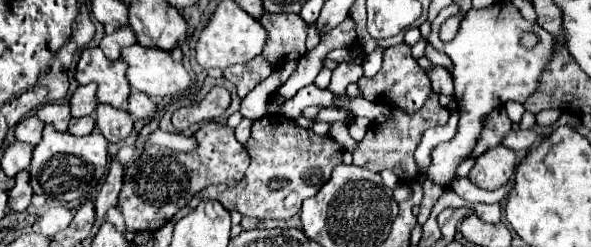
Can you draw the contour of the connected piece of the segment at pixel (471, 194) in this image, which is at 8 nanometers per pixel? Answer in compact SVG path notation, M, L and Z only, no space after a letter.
M460 177L460 179L454 179L450 183L450 187L466 201L472 201L472 203L494 203L494 201L502 201L506 197L506 191L484 191L484 189L478 189L468 177Z

